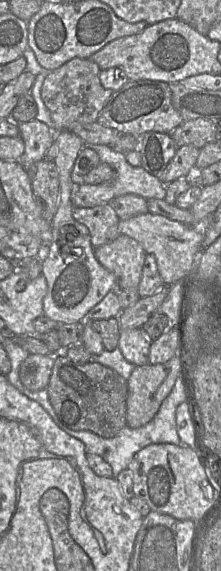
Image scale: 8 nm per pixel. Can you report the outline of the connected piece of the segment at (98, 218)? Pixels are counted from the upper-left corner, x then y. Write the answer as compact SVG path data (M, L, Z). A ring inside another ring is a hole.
M109 203L91 208L74 207L72 217L86 226L94 249L114 240L121 234L118 229L120 219Z

